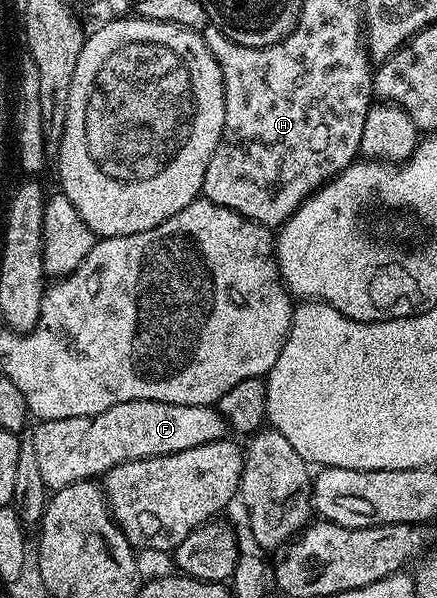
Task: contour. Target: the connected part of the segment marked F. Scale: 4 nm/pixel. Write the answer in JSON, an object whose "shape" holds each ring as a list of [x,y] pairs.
{"shape":[[[127,400],[95,416],[38,421],[33,434],[43,484],[55,491],[67,488],[67,484],[100,479],[108,470],[124,462],[187,452],[187,448],[222,441],[225,432],[226,420],[213,406]]]}

